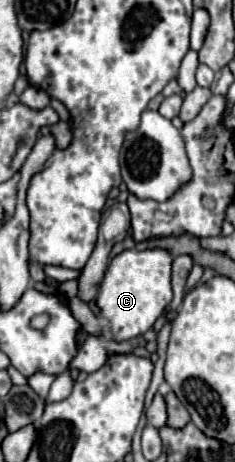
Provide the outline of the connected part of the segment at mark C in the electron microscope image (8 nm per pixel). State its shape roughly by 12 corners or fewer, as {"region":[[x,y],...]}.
{"region":[[123,250],[97,306],[115,342],[145,334],[173,298],[167,250]]}

